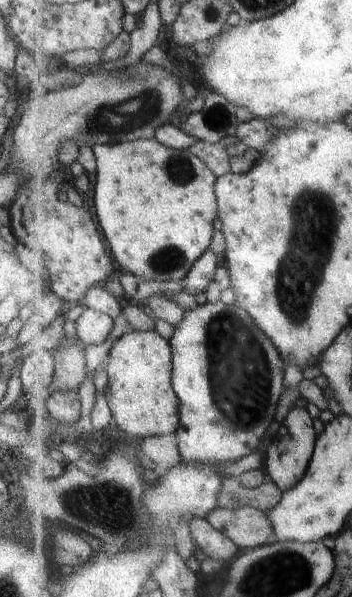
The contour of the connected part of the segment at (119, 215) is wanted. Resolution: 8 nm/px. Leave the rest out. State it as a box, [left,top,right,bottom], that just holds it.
[93,138,220,281]

